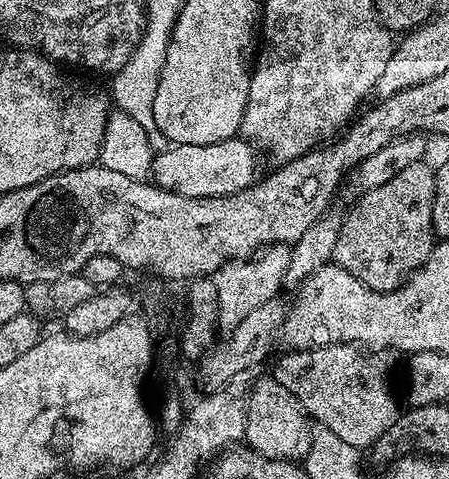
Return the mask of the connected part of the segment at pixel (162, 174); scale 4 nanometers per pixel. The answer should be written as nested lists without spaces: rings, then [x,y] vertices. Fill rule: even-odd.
[[[243,136],[218,140],[218,144],[172,144],[153,157],[151,177],[155,185],[178,196],[234,196],[234,192],[242,192],[257,182],[261,171],[259,172],[260,162],[256,157],[256,147]]]

